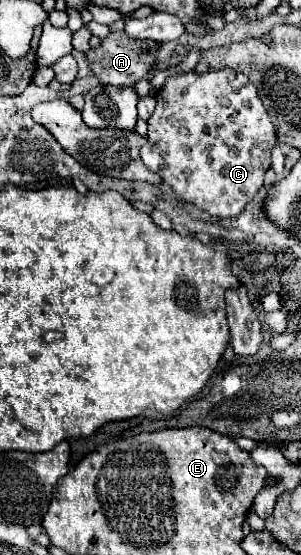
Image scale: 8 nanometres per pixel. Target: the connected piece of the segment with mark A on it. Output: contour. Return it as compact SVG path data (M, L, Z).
M114 31L110 33L98 49L86 51L86 63L90 71L104 83L104 85L116 85L116 87L128 87L136 85L140 79L150 77L150 73L156 67L156 53L160 45L156 41L148 39L132 39L126 35L126 31Z

